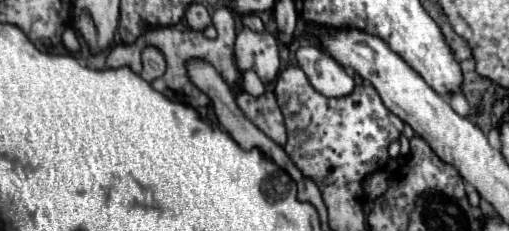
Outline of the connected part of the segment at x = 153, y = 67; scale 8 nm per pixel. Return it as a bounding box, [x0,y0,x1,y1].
[142,47,164,81]

